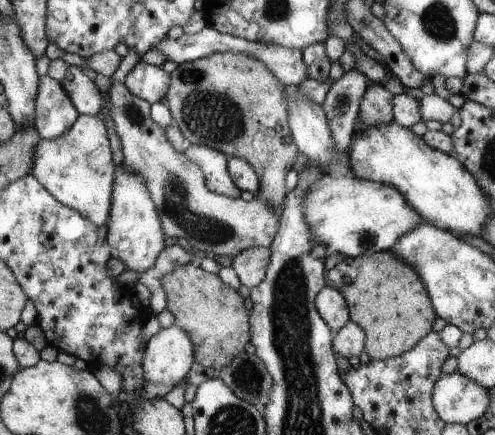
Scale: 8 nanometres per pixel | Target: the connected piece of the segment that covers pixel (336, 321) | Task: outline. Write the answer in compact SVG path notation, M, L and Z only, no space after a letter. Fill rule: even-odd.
M325 285L315 297L315 306L332 331L340 331L350 320L346 299L337 287Z

